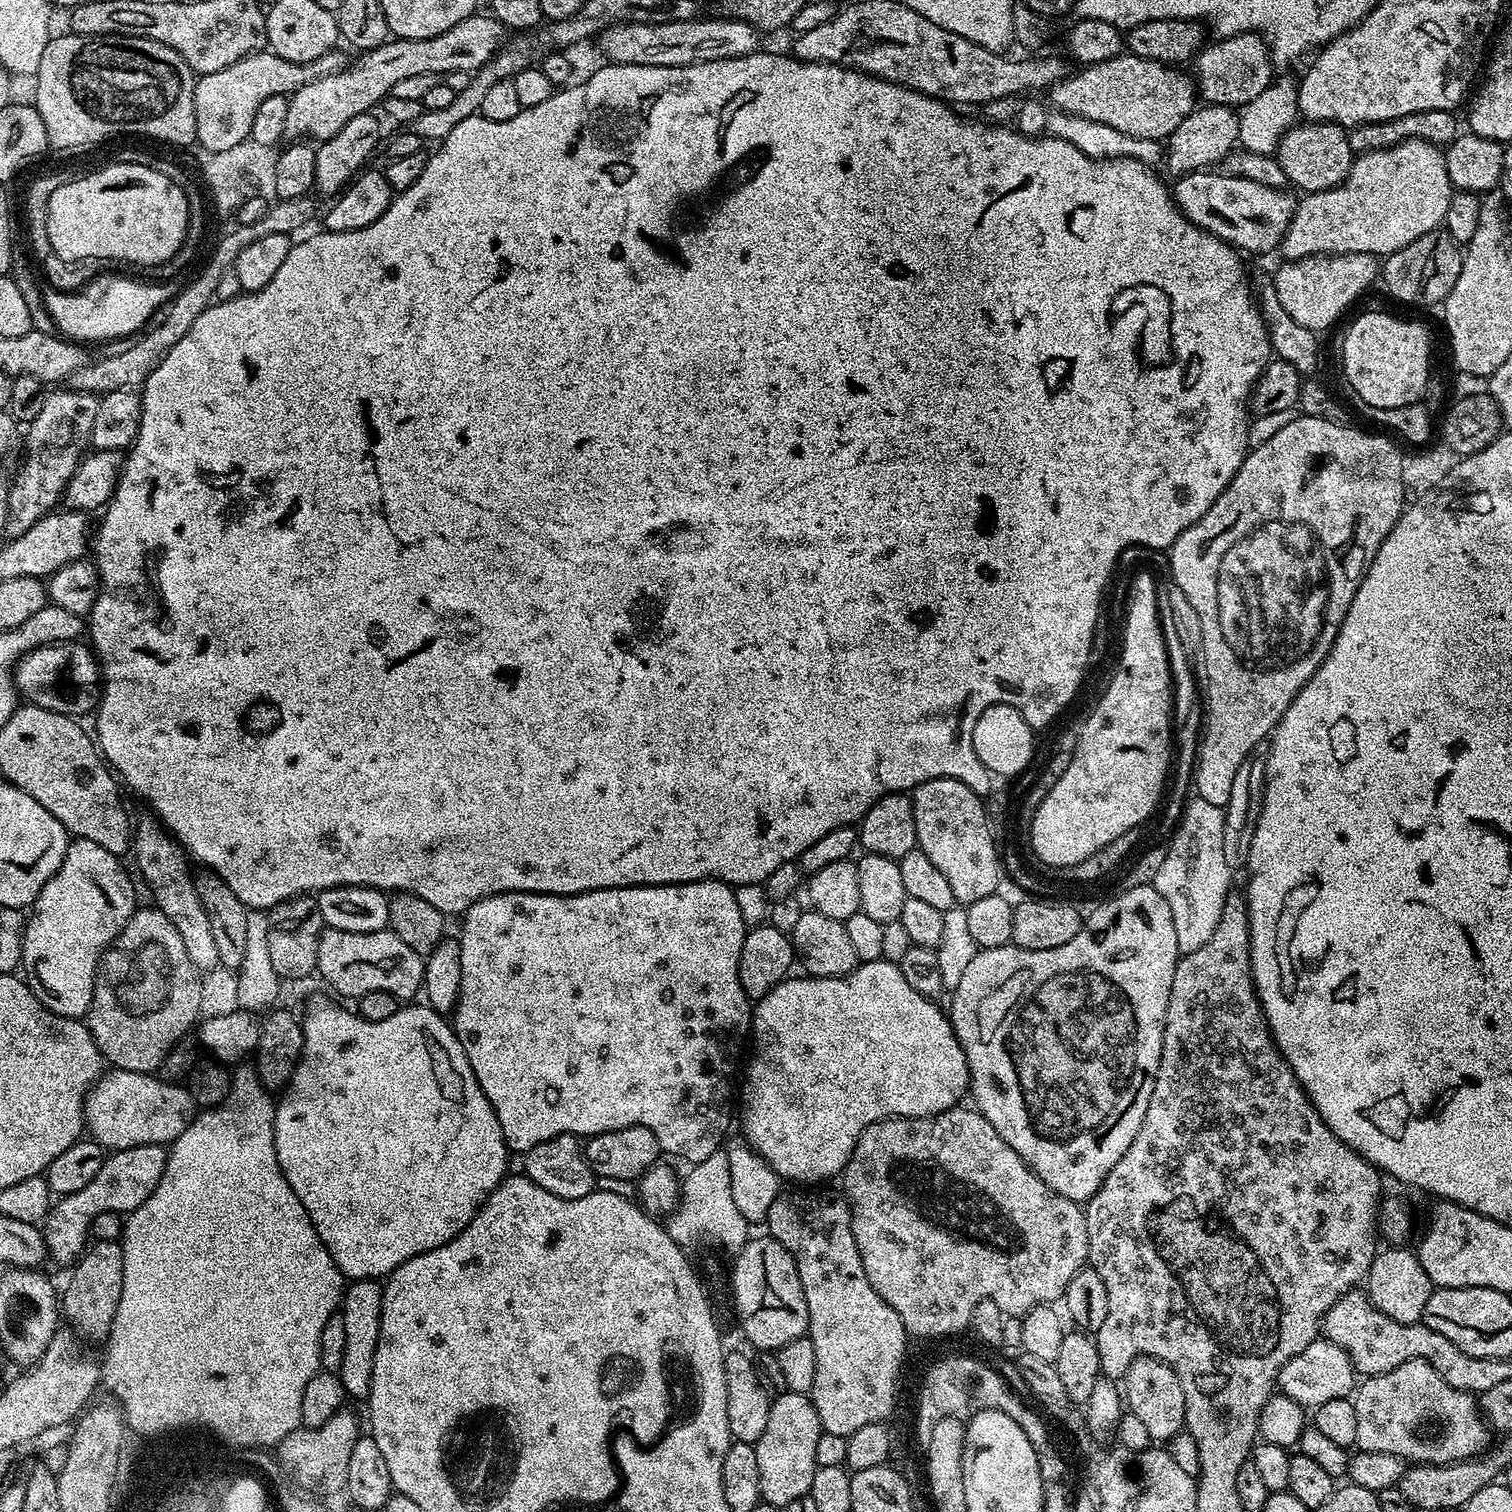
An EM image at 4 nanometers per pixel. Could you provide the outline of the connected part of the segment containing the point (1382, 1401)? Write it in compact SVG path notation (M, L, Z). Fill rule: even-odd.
M1407 1360L1386 1374L1367 1377L1355 1389L1354 1403L1358 1414L1355 1447L1362 1452L1394 1454L1399 1460L1413 1465L1451 1464L1457 1460L1471 1460L1489 1447L1490 1428L1478 1407L1477 1397L1450 1386L1442 1374L1438 1374L1438 1370L1434 1370L1434 1366L1425 1360Z

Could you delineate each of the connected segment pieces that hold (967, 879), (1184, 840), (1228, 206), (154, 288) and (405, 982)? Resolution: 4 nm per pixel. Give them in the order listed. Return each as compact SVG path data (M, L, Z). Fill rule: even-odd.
M950 776L919 784L911 798L916 843L926 858L942 870L942 878L950 882L953 901L967 906L978 902L978 898L997 895L1000 876L1002 880L1002 856L999 851L996 853L998 842L988 825L985 801L970 786Z
M1198 795L1191 799L1180 816L1180 825L1172 841L1167 841L1168 853L1151 883L1170 905L1174 935L1181 954L1198 950L1214 935L1214 926L1218 926L1218 918L1222 918L1222 906L1233 887L1234 876L1233 869L1226 862L1226 854L1222 854L1224 809L1213 806Z
M1216 170L1186 172L1177 179L1180 181L1176 185L1174 183L1171 185L1172 198L1180 207L1180 213L1192 224L1222 238L1241 253L1272 252L1275 248L1277 251L1283 245L1288 223L1292 220L1292 215L1296 213L1297 197L1292 197L1284 188L1271 188L1262 182L1229 176L1220 170L1214 171Z
M105 274L91 280L79 292L59 292L58 289L48 286L43 289L43 293L55 331L61 337L77 342L109 342L139 333L153 319L151 316L156 311L159 313L173 299L172 287L171 283L143 284L134 282L127 275Z
M325 927L317 942L317 964L315 971L334 991L335 995L353 996L359 998L371 992L388 992L396 997L397 1001L408 1002L412 995L421 991L424 983L425 957L419 956L402 938L398 938L391 930L371 932L370 934L350 934L342 930Z

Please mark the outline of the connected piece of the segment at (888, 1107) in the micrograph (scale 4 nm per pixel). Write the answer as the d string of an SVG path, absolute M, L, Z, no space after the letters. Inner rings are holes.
M878 959L869 964L857 963L856 969L848 973L846 976L835 976L834 978L826 978L825 976L810 976L807 974L799 974L800 976L793 975L791 978L785 978L778 986L774 986L774 990L770 990L762 999L755 1001L752 1008L752 1026L750 1029L751 1035L756 1036L756 1053L752 1056L752 1061L748 1064L748 1077L744 1080L744 1105L739 1105L738 1108L738 1124L744 1127L743 1139L750 1145L752 1151L756 1155L761 1156L767 1164L769 1164L781 1181L788 1182L788 1180L797 1180L797 1185L812 1186L815 1180L828 1180L831 1176L839 1177L844 1171L846 1162L850 1158L850 1154L854 1150L854 1146L858 1142L858 1138L862 1134L862 1130L866 1130L866 1126L870 1126L879 1120L887 1120L894 1116L937 1116L939 1112L945 1112L947 1108L957 1107L961 1103L960 1100L965 1099L966 1093L969 1091L970 1085L968 1082L968 1063L966 1062L966 1054L962 1050L962 1046L958 1042L958 1038L952 1029L951 1019L939 1007L941 1006L935 1000L927 1000L922 994L918 994L914 990L914 986L910 986L910 982L906 982L906 978L902 978L902 970L899 964L891 964L889 960Z

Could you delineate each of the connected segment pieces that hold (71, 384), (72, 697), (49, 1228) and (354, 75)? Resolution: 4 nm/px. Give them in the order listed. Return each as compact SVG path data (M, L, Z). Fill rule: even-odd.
M306 195L294 199L275 201L269 207L267 214L258 222L233 225L232 229L217 242L216 249L213 250L212 257L208 260L208 265L200 272L200 277L197 280L190 281L181 292L179 289L175 293L174 299L167 305L166 311L163 313L163 316L165 315L164 321L161 324L153 323L143 335L133 339L130 350L123 351L122 354L117 354L114 357L101 355L99 358L93 359L90 364L70 374L66 379L67 391L103 394L114 390L122 390L123 388L139 389L162 362L162 358L166 358L166 354L170 354L170 350L174 350L174 346L178 346L178 341L181 338L186 338L190 326L194 326L194 322L199 316L208 311L215 297L218 278L221 277L222 272L227 267L235 265L238 254L246 246L256 242L258 238L264 238L267 234L282 233L290 236L293 235L292 232L296 232L308 225L314 216L316 214L318 216L320 212L313 198L315 197Z
M84 642L45 644L23 656L16 666L16 686L25 701L63 716L84 718L97 707L102 691L102 665Z
M163 1144L134 1146L121 1152L105 1155L98 1174L94 1174L94 1178L90 1178L90 1182L83 1184L78 1191L61 1195L53 1203L52 1211L48 1213L47 1220L43 1221L44 1245L48 1247L51 1263L75 1265L78 1257L85 1251L86 1245L89 1243L92 1223L100 1217L100 1213L131 1214L135 1208L142 1206L142 1202L146 1202L146 1198L150 1198L150 1194L154 1194L154 1186L158 1186L158 1182L166 1170L167 1161L168 1148Z
M491 14L480 15L467 16L465 20L458 22L458 26L450 26L450 30L442 30L442 34L434 38L389 39L387 44L357 55L353 64L351 61L339 72L311 80L308 87L291 93L285 137L311 138L316 142L330 139L338 134L338 130L342 130L342 126L346 126L346 122L350 122L350 118L358 118L358 114L363 112L372 112L375 104L377 103L377 107L402 78L415 75L436 76L454 70L476 72L499 51L506 40L506 29Z

